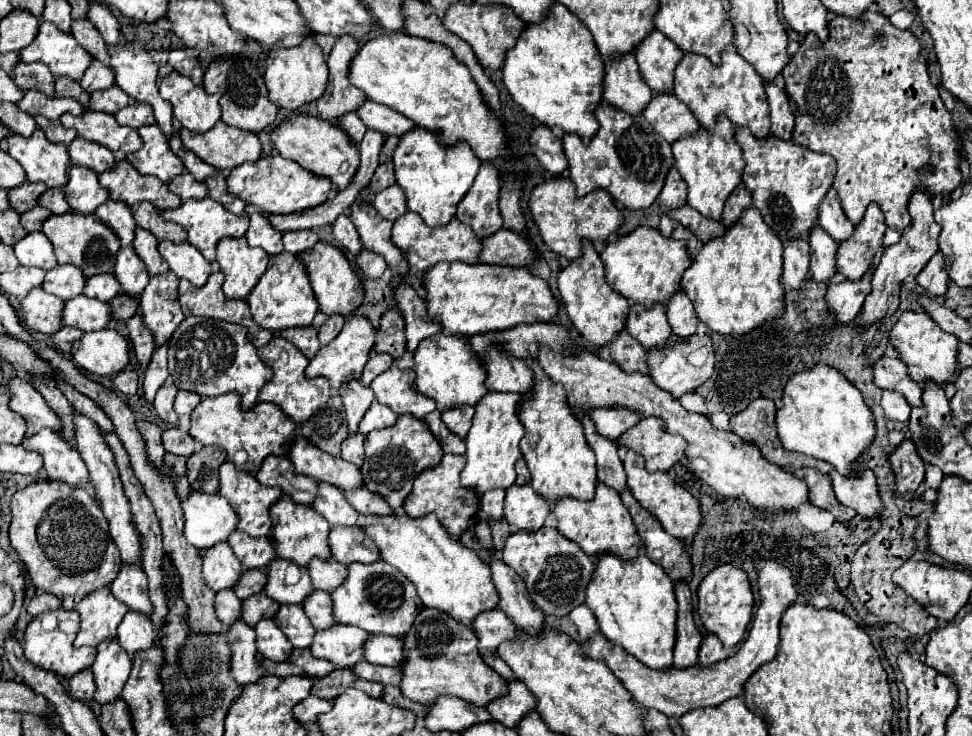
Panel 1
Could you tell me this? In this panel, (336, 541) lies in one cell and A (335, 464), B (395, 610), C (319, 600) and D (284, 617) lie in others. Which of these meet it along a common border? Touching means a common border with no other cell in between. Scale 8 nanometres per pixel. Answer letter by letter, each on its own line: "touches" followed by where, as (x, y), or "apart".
A: apart
B: touches (364, 564)
C: apart
D: apart

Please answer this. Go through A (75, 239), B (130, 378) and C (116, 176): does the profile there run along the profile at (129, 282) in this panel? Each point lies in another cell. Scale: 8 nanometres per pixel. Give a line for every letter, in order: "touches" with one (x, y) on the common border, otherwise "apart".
A: touches (116, 259)
B: apart
C: apart

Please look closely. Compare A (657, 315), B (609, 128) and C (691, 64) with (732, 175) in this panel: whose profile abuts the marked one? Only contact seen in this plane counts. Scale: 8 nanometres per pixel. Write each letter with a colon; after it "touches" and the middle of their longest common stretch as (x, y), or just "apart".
A: apart
B: touches (673, 155)
C: touches (716, 122)

